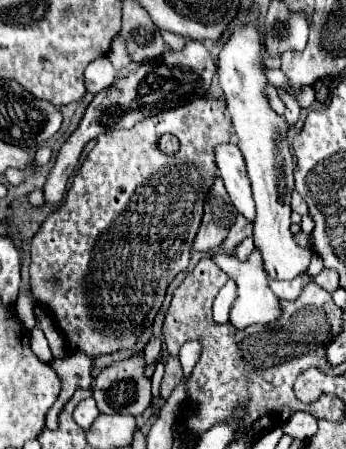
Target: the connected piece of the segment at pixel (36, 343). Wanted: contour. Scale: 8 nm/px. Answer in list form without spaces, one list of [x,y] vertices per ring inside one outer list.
[[[39,327],[31,329],[29,337],[31,337],[31,349],[37,353],[39,359],[43,359],[43,363],[49,361],[49,359],[53,359],[51,351],[49,351],[49,345],[47,345],[47,339],[45,339],[45,335],[43,335],[43,331]]]

